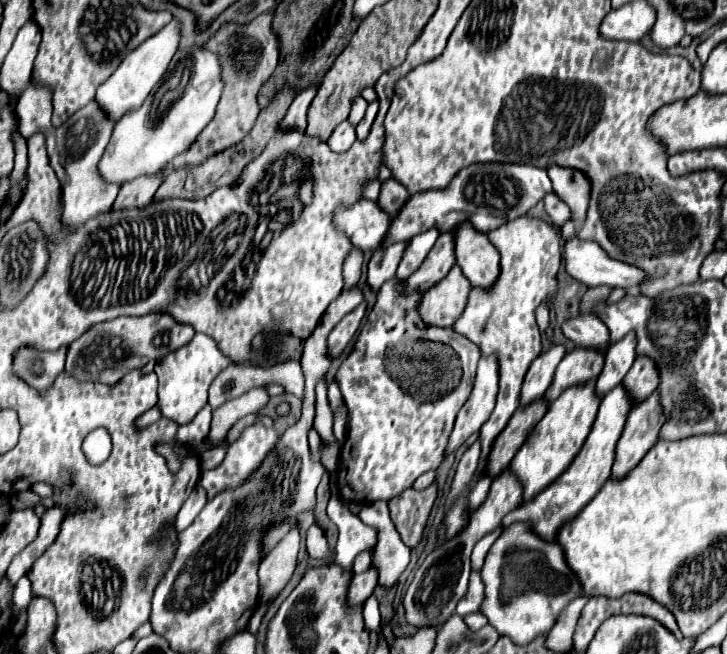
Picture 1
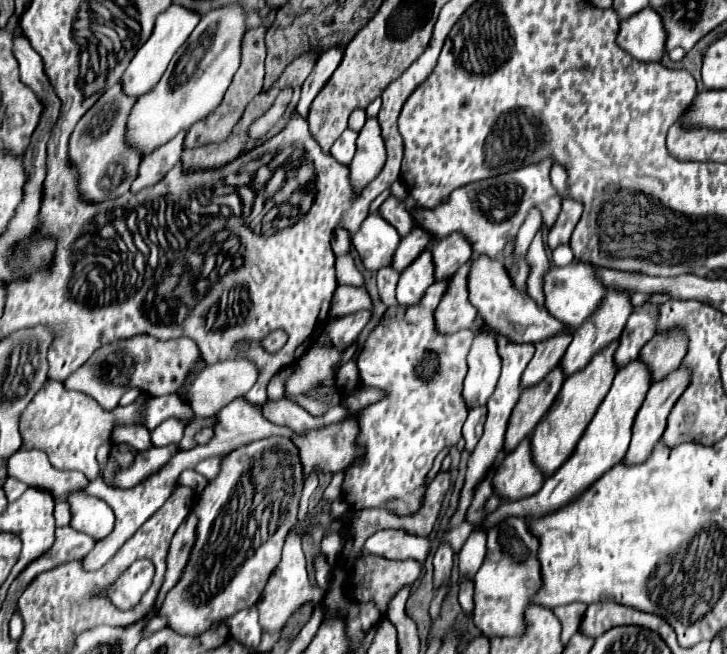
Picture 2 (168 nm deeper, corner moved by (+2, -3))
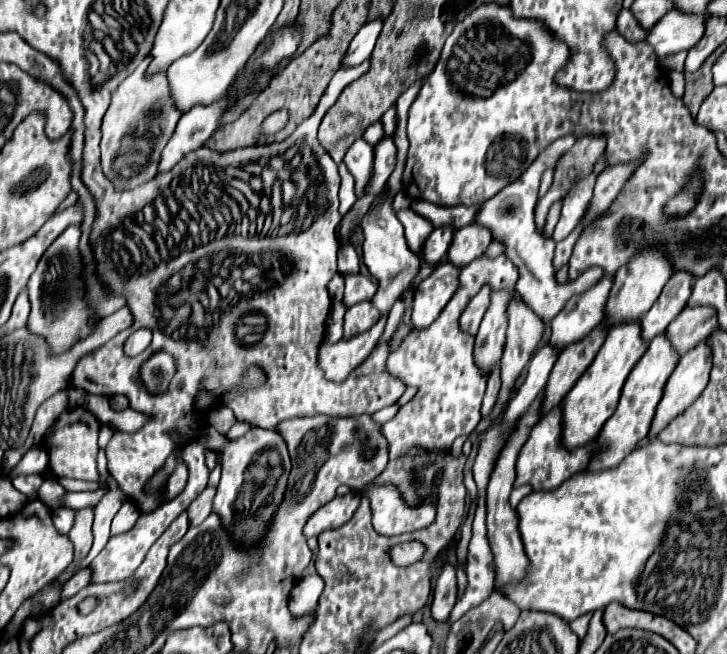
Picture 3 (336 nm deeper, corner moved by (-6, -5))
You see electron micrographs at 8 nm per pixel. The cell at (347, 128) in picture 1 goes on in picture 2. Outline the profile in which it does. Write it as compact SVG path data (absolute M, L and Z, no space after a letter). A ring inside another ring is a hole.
M346 129L346 131L340 135L340 139L334 143L334 147L332 147L330 153L332 153L332 157L334 157L338 163L342 163L342 165L346 165L346 167L350 165L354 153L356 153L356 137L358 137L358 133Z

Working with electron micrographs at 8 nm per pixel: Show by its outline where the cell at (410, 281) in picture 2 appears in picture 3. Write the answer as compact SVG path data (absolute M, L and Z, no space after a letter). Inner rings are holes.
M442 261L434 267L432 275L428 275L414 291L412 301L412 325L418 329L428 327L450 301L458 287L460 269L448 261Z

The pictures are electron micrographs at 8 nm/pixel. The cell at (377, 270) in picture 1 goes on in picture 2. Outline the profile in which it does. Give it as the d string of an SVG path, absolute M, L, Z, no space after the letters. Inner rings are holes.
M414 227L414 231L410 231L410 235L406 235L402 241L400 241L400 247L394 255L394 263L392 267L396 271L404 271L430 243L432 243L432 235L422 229L422 227Z

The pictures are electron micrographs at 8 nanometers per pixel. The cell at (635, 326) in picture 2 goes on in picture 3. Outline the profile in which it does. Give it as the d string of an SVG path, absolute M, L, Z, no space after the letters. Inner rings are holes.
M684 271L674 273L670 281L664 285L658 301L640 321L642 339L646 343L650 343L656 335L666 331L666 327L676 319L680 309L686 305L690 293L692 293L692 275Z

